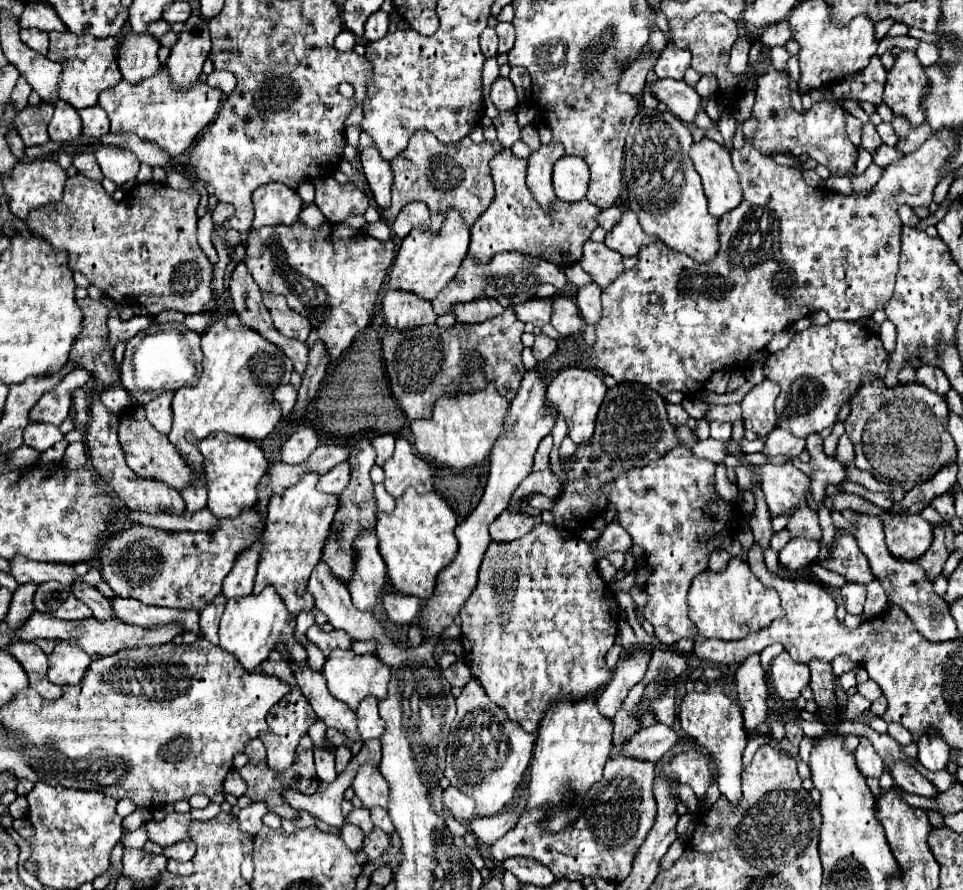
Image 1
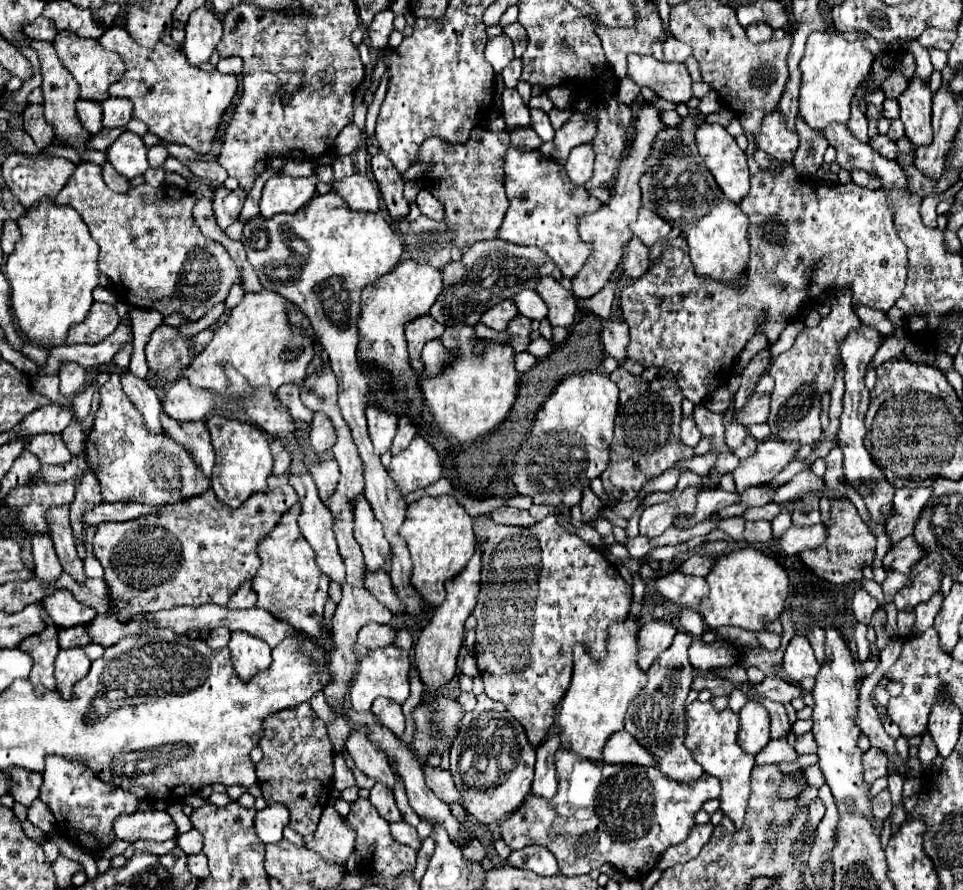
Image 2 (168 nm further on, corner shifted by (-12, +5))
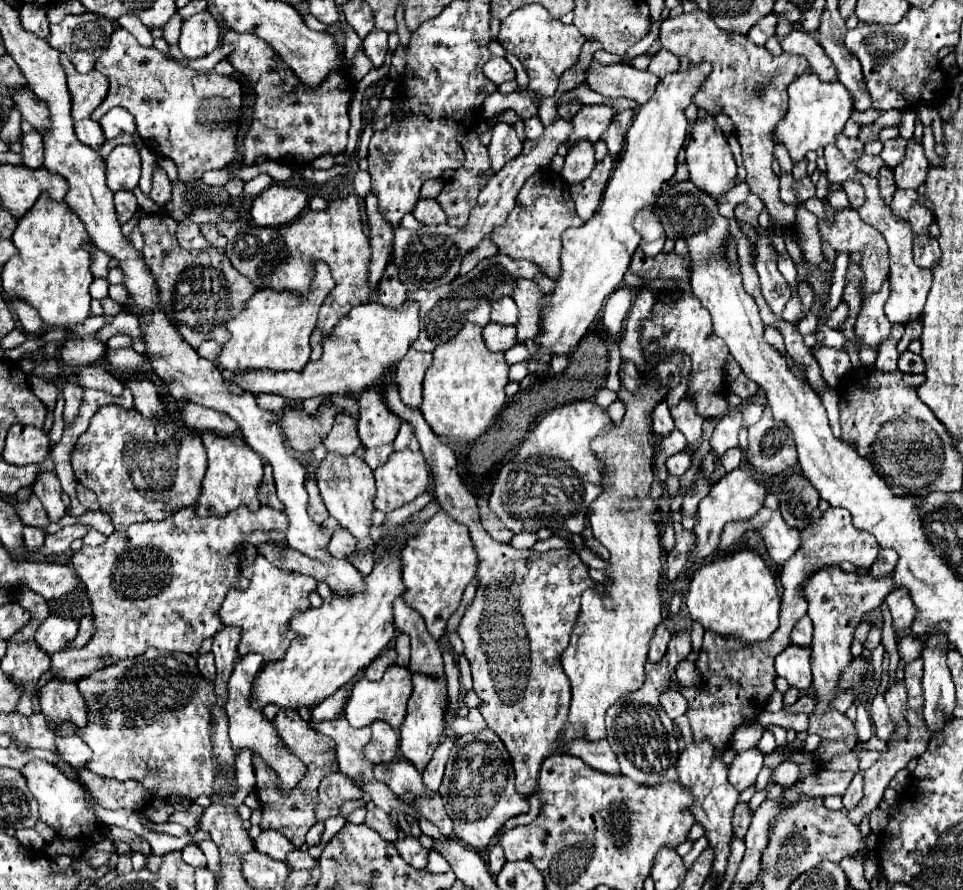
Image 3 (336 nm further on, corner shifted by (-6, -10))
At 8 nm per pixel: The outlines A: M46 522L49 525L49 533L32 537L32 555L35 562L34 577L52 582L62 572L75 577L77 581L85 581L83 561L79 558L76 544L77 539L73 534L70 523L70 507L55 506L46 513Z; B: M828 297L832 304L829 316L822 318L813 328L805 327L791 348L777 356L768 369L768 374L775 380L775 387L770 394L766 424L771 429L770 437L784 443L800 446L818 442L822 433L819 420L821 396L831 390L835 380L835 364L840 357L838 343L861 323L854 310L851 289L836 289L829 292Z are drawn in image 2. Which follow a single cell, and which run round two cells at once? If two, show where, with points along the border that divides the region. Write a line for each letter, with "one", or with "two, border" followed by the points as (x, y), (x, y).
A: two, border (49, 533), (55, 552), (62, 571)
B: one

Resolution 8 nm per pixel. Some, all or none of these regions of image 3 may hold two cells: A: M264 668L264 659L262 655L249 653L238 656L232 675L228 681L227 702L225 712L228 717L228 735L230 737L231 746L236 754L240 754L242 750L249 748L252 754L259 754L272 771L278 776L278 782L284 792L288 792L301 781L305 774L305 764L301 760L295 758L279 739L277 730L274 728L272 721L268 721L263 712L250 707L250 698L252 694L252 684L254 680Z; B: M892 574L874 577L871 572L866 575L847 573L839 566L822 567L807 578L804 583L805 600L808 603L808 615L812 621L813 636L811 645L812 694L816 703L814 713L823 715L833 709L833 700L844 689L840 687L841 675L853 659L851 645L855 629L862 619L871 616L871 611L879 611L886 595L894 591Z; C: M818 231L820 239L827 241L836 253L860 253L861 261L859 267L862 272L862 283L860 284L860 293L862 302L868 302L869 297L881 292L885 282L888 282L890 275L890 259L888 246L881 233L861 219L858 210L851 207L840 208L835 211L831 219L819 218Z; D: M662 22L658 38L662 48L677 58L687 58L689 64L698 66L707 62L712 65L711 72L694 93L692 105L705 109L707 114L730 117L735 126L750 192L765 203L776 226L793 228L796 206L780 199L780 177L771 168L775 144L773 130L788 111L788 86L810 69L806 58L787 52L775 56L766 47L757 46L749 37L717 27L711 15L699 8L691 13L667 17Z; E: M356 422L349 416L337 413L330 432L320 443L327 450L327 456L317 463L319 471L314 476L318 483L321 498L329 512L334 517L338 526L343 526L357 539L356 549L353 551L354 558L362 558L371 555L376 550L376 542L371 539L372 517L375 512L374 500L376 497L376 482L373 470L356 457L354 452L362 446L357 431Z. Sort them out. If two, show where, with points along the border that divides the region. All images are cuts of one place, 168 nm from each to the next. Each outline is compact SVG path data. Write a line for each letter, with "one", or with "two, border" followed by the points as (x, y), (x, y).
A: one
B: one
C: one
D: one
E: two, border (327, 454), (335, 453), (342, 456), (353, 454)

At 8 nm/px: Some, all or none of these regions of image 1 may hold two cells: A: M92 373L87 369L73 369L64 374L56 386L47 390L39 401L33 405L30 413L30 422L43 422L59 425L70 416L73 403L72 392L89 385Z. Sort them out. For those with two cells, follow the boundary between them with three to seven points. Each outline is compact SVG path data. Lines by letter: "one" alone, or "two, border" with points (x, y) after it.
A: one

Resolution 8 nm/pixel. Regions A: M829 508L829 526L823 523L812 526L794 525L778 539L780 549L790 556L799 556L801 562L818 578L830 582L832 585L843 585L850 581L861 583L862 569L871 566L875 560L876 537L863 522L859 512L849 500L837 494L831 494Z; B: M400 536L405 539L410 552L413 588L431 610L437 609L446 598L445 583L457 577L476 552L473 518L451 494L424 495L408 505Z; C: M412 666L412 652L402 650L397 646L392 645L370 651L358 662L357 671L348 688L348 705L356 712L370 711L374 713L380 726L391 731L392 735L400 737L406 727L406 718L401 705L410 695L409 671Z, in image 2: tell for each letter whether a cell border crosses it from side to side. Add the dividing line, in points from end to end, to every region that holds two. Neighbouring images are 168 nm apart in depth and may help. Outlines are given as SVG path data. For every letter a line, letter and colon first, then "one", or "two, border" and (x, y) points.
A: two, border (826, 526), (825, 537), (817, 547), (804, 548), (797, 554)
B: one
C: two, border (400, 705), (390, 698), (380, 696), (372, 702), (370, 710)

